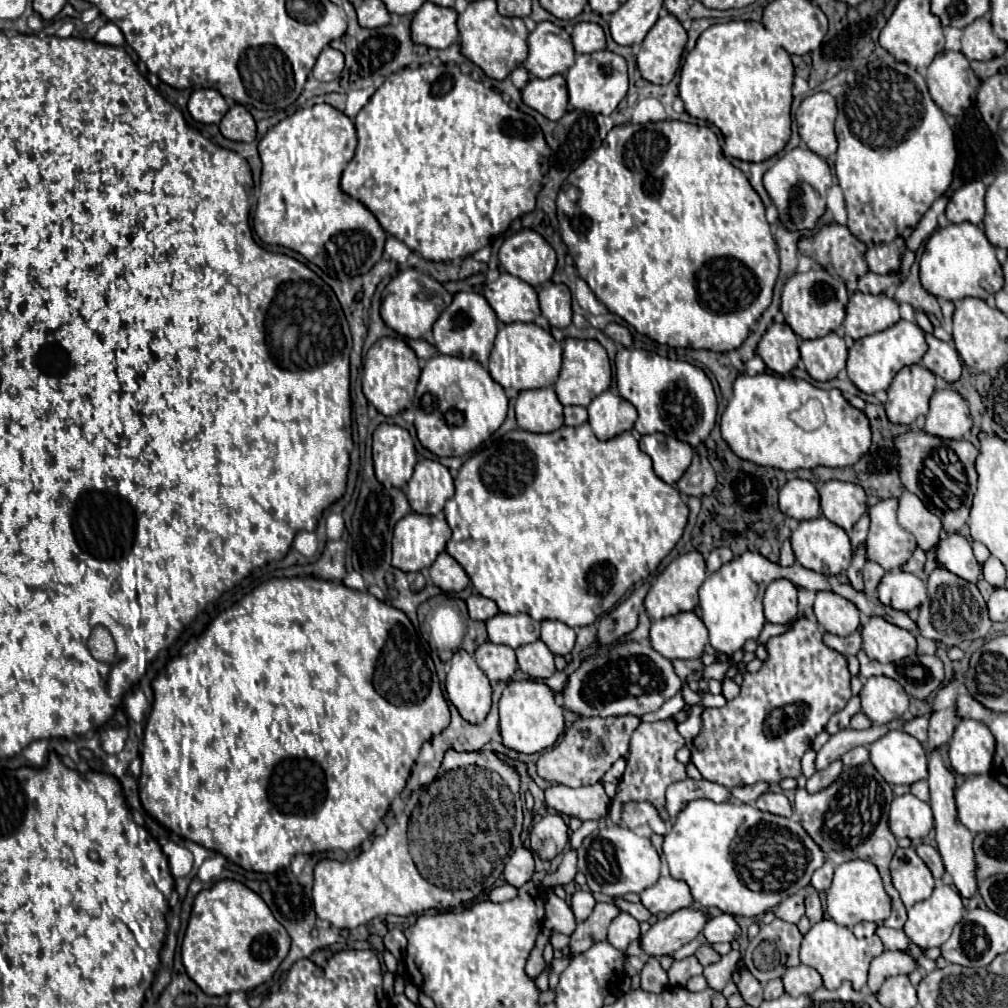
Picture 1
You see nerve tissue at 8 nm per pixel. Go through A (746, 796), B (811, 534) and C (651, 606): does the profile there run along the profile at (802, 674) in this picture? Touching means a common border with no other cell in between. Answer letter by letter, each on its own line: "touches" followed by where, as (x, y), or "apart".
A: touches (752, 784)
B: apart
C: apart

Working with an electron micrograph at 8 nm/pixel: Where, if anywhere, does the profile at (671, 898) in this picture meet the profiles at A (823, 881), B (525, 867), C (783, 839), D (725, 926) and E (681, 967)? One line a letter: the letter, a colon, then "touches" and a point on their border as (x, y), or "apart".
A: apart
B: apart
C: touches (686, 884)
D: apart
E: apart

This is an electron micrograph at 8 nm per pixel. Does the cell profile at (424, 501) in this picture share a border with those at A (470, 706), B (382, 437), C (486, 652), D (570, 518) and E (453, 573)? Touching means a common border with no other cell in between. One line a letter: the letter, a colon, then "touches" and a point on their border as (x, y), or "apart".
A: apart
B: touches (412, 473)
C: apart
D: touches (451, 496)
E: apart

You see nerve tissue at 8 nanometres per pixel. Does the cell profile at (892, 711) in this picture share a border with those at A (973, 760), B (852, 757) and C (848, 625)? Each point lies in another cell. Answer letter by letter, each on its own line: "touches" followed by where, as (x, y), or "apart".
A: apart
B: apart
C: apart

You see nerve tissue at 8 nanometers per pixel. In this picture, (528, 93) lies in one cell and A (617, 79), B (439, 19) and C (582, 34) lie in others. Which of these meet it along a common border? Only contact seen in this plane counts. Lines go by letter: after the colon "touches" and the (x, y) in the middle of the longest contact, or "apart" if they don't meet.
A: touches (567, 90)
B: apart
C: apart

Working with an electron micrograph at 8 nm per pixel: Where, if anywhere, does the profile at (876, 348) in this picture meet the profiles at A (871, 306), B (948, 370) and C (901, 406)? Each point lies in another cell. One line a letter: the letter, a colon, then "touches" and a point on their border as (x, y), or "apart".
A: touches (878, 331)
B: touches (926, 349)
C: touches (898, 371)

